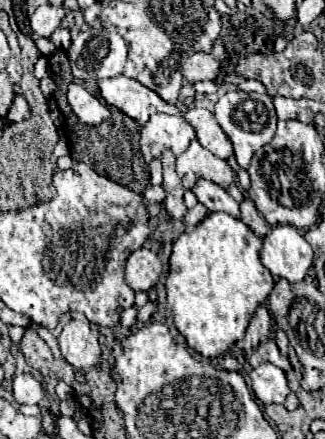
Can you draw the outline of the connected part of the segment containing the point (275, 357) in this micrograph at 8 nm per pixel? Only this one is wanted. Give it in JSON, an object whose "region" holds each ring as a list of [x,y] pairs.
{"region":[[[265,339],[263,344],[260,344],[257,350],[248,359],[248,362],[253,368],[257,367],[262,362],[270,362],[283,369],[285,372],[292,369],[288,358],[282,356],[273,339]]]}

